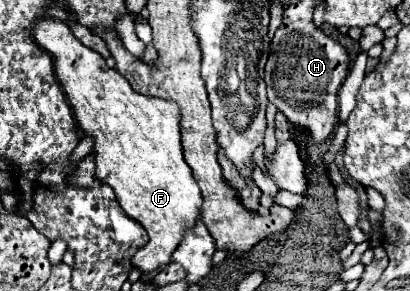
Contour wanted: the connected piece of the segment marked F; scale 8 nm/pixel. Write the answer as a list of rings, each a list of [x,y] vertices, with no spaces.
[[[44,16],[34,26],[34,40],[52,54],[54,58],[54,70],[56,78],[68,98],[68,104],[74,110],[74,118],[78,126],[88,134],[96,138],[94,154],[96,154],[96,178],[104,184],[112,186],[116,200],[120,208],[132,216],[136,222],[140,222],[150,240],[144,248],[136,252],[132,258],[132,264],[142,272],[154,272],[164,270],[170,264],[172,252],[178,248],[180,240],[184,238],[184,232],[188,228],[194,228],[194,224],[200,220],[200,204],[202,194],[200,188],[192,176],[192,170],[188,168],[184,160],[184,146],[182,146],[182,128],[180,128],[180,106],[174,100],[162,100],[154,96],[144,96],[136,92],[120,72],[106,66],[106,58],[98,52],[86,48],[72,32],[70,28],[54,20],[50,16]]]

